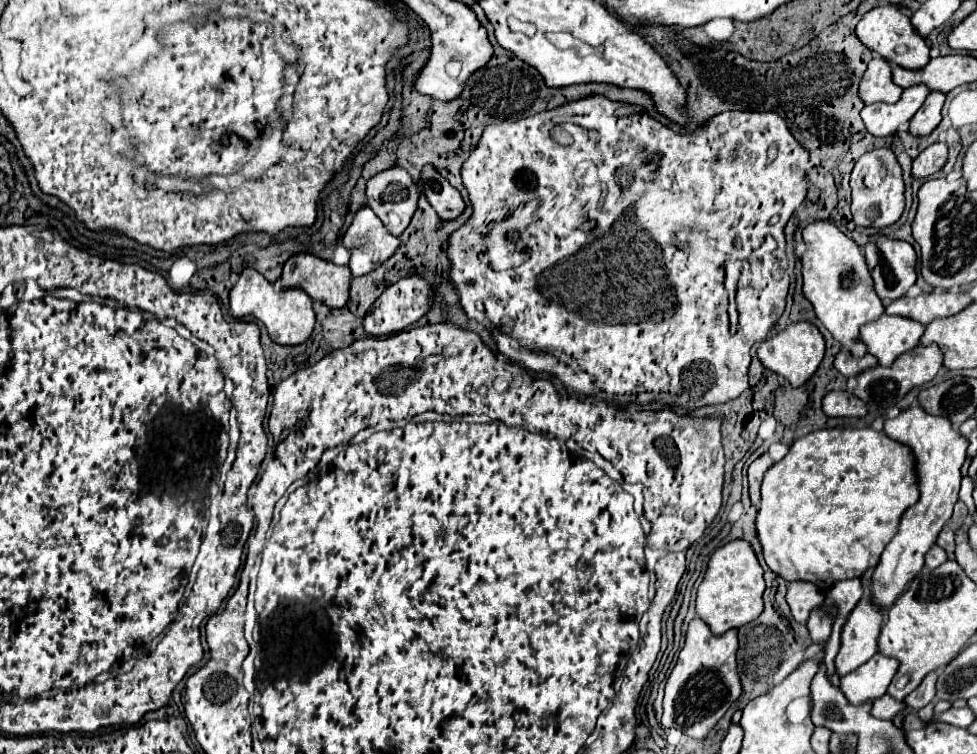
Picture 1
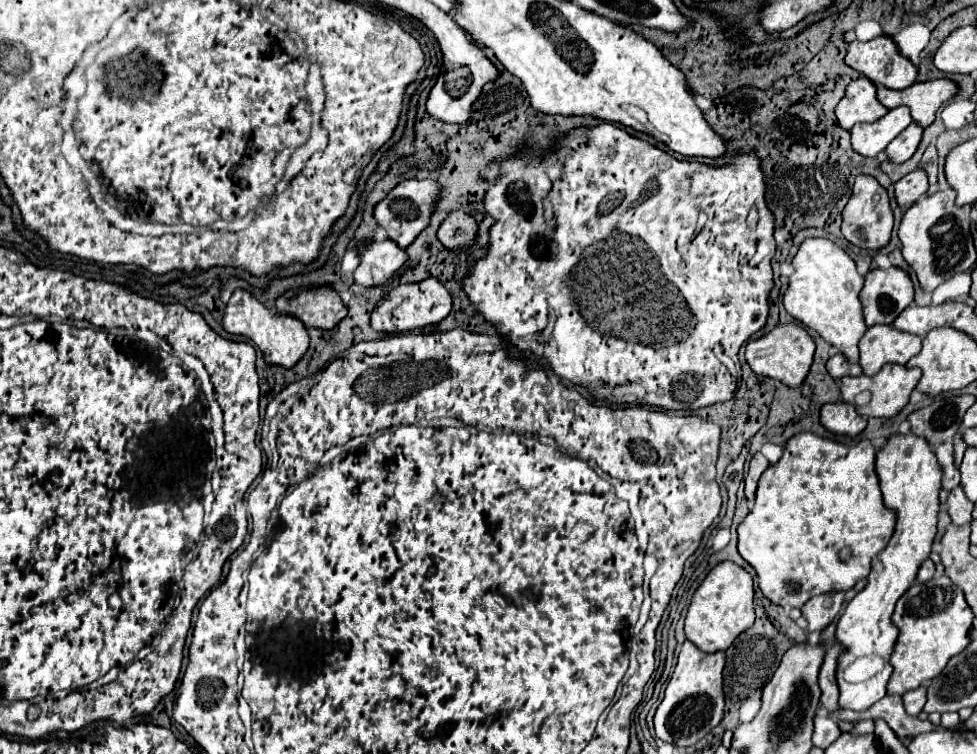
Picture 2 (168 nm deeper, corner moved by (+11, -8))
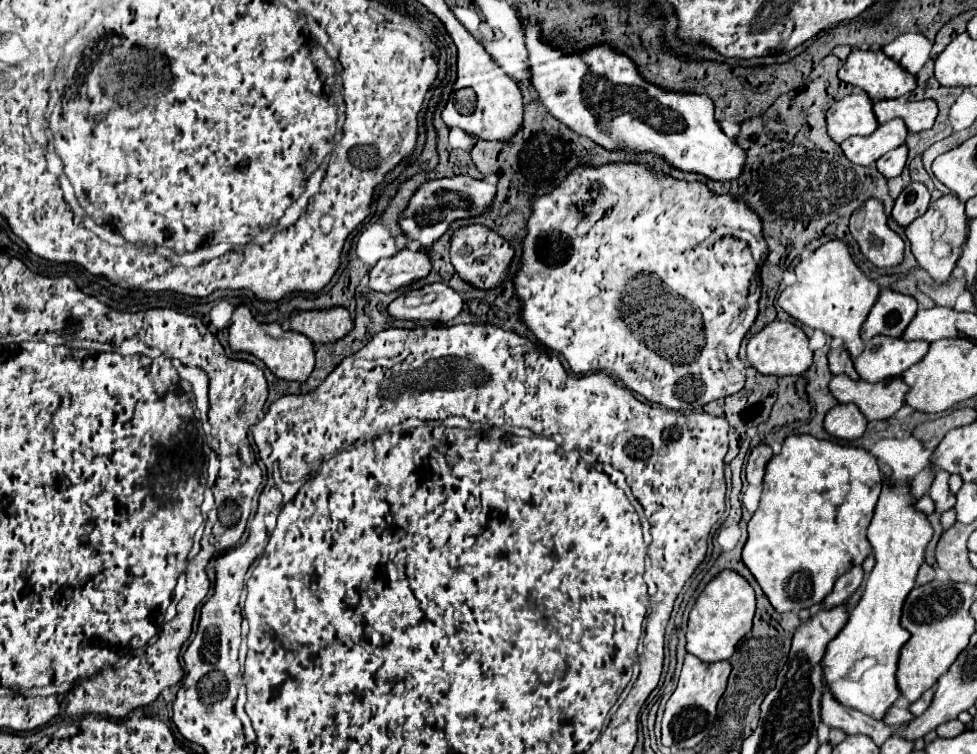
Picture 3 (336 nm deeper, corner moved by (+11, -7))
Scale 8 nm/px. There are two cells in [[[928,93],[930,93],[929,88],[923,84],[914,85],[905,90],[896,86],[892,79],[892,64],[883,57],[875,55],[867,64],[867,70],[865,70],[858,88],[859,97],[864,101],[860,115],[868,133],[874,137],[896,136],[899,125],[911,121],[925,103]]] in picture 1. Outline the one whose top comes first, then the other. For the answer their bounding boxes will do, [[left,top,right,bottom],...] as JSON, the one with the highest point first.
[[858,55,903,106],[861,84,929,137]]

